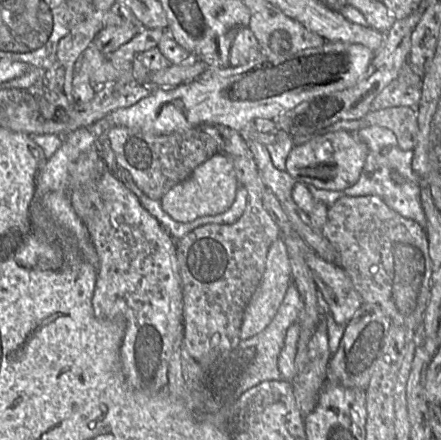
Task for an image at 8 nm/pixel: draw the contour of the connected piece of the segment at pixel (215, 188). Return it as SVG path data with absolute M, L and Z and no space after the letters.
M216 153L197 166L183 181L173 186L160 198L162 209L175 221L187 223L197 218L217 215L226 211L234 202L239 185L231 158Z

